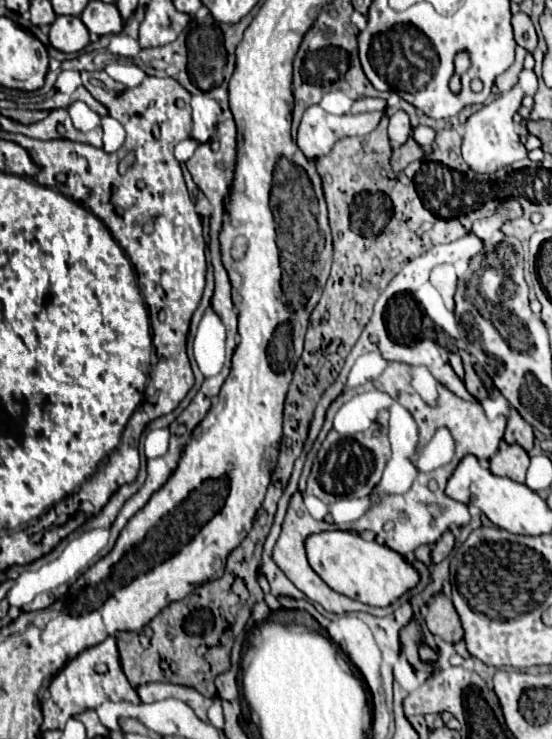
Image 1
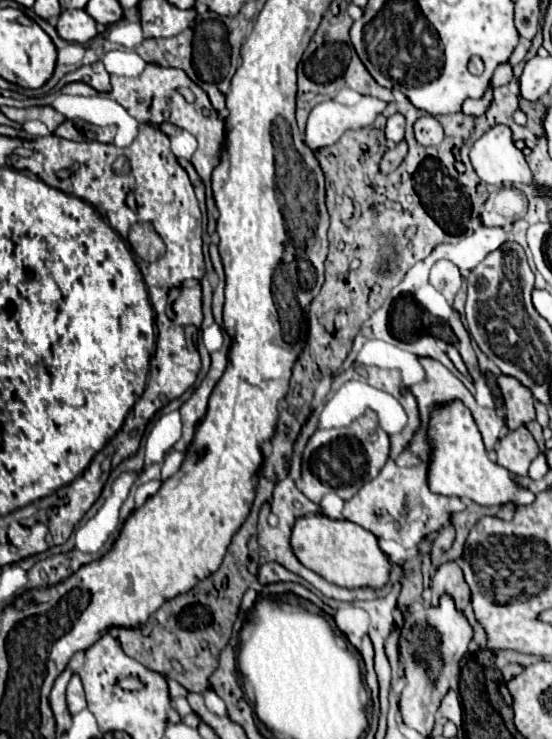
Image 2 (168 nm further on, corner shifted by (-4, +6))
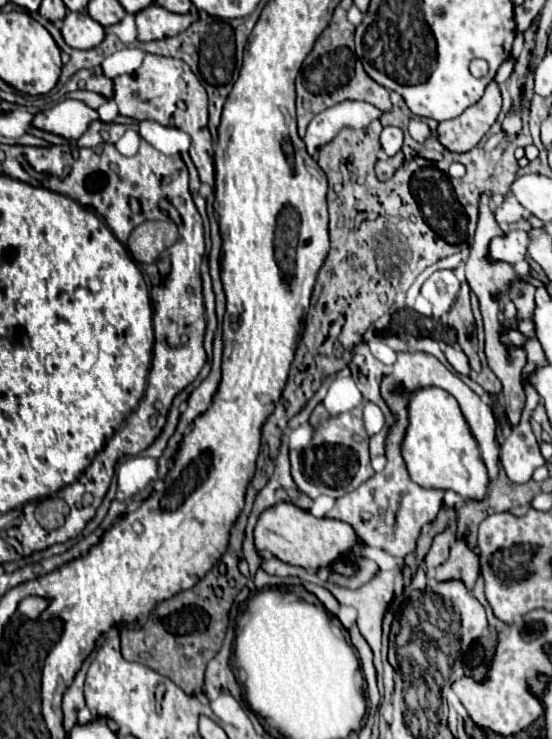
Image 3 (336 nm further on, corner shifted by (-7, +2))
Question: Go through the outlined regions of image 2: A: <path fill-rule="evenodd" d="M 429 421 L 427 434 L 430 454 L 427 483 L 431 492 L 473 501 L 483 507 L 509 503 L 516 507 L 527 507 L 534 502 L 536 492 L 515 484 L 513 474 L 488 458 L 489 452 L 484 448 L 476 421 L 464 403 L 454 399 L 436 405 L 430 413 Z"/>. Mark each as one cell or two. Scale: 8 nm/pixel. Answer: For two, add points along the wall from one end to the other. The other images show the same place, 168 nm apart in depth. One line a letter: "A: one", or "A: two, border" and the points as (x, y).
A: one

